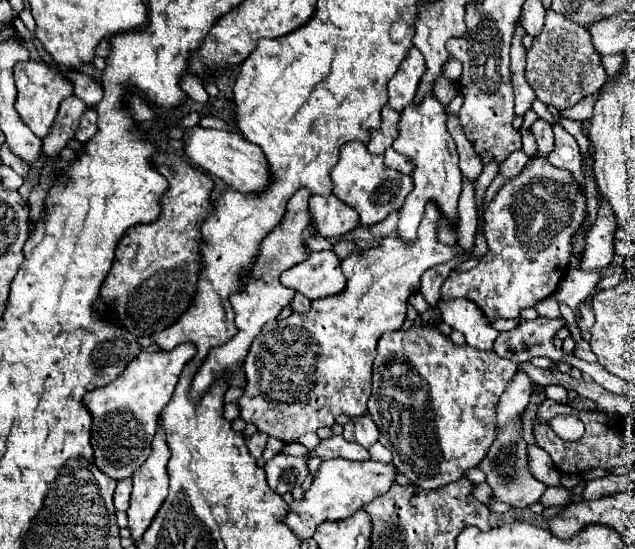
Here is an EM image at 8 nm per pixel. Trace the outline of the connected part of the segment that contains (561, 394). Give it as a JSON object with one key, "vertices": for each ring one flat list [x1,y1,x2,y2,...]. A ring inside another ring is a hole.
{"vertices":[[548,385,546,387,546,398,557,401,558,403,567,403,568,391,561,385]]}

